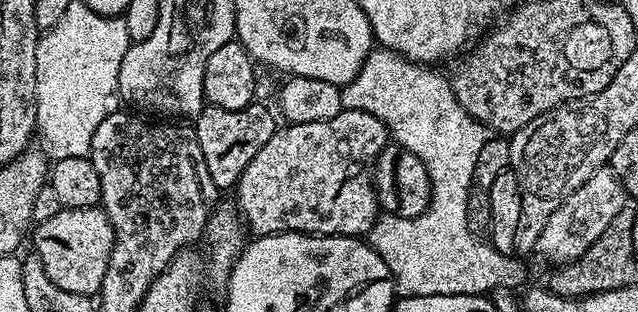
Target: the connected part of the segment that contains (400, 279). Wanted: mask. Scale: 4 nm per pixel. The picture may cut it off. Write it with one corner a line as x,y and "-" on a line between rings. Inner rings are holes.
375,46
367,54
367,58
359,70
359,74
355,74
355,78
351,78
351,82
347,82
341,88
343,108
363,110
367,114
375,114
375,118
379,118
379,122
383,122
386,128
388,128
392,143
411,150
411,154
415,154
419,158
419,162
423,162
423,166
427,166
427,174
431,178
431,202
425,212
415,218
399,218
398,216
390,216
388,214
378,215
377,221
374,222
371,230
367,233
367,243
370,248
374,248
377,251
379,258
383,258
387,270
393,276
396,291
401,296
450,296
451,294
479,296
492,293
494,289
501,287
517,290
520,284
529,276
524,262
521,260
512,260
514,258
512,255
495,250
492,243
486,242
482,237
471,234
471,230
467,230
467,198
475,184
473,178
475,174
475,162
479,158
479,150
483,150
483,146
491,139
490,129
486,128
484,124
481,124
475,118
471,118
471,114
467,114
467,110
463,110
463,106
459,106
459,102
453,93
452,83
446,77
444,80
437,71
438,69
436,67
416,64
413,60
406,60
405,57
400,56
397,52
392,52
390,48

